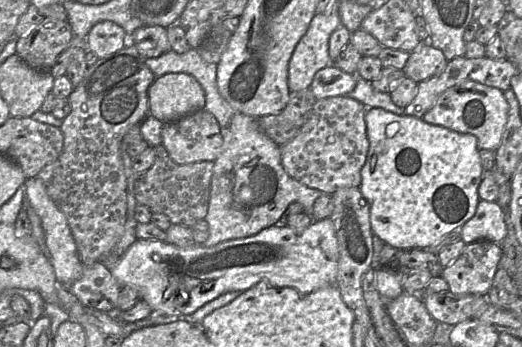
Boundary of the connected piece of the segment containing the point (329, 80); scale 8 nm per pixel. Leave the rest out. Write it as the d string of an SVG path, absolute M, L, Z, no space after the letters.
M333 64L316 72L310 89L316 99L347 96L357 84L358 76L349 74Z

